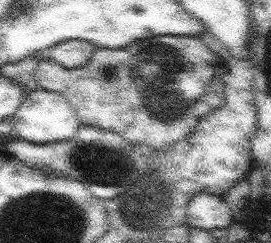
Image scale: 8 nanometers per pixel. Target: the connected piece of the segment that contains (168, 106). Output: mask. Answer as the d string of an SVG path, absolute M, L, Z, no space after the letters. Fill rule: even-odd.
M152 37L134 41L124 49L96 49L84 67L68 69L54 59L38 61L36 81L40 89L62 93L80 117L80 125L94 125L122 135L134 145L148 145L166 151L182 139L188 139L198 121L220 109L226 101L220 57L200 37ZM178 73L196 73L204 93L184 111L182 93L174 93Z

